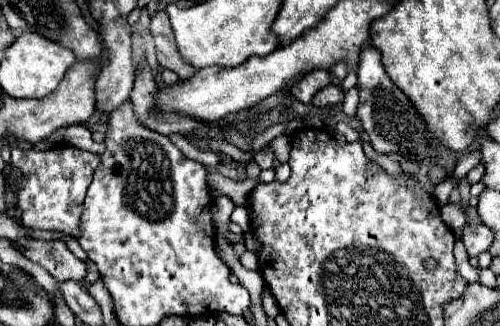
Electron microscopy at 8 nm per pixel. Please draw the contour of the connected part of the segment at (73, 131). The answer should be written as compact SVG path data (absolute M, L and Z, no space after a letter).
M69 125L65 129L63 143L73 145L73 147L81 147L81 149L87 149L87 151L95 151L95 153L103 153L105 151L103 143L95 143L91 139L91 131L85 125Z

